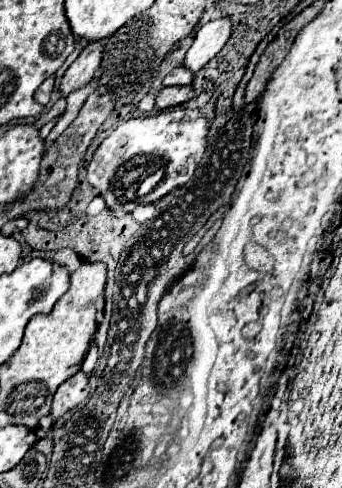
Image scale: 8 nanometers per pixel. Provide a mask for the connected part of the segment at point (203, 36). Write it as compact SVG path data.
M221 17L215 21L205 23L197 33L191 49L185 57L185 67L197 73L205 63L209 63L229 41L233 23L229 17Z

